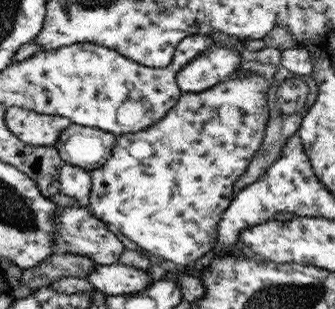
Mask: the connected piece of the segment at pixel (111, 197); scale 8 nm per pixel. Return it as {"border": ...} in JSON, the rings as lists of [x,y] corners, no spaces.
{"border":[[[240,71],[237,73],[237,79],[234,78],[233,74],[224,84],[215,86],[211,90],[197,94],[182,94],[182,97],[178,99],[178,104],[164,118],[154,123],[153,126],[147,126],[144,131],[119,136],[112,157],[108,159],[106,165],[89,171],[92,179],[92,188],[89,195],[91,213],[94,213],[94,216],[97,216],[98,219],[111,223],[125,237],[128,237],[149,253],[154,253],[161,260],[168,259],[177,265],[185,265],[190,268],[193,262],[203,255],[213,254],[215,245],[218,243],[218,224],[222,222],[223,213],[227,211],[227,208],[233,202],[235,183],[246,173],[247,167],[265,142],[266,121],[269,120],[267,91],[270,86],[270,82],[263,75],[257,75],[257,73],[251,71]]]}

